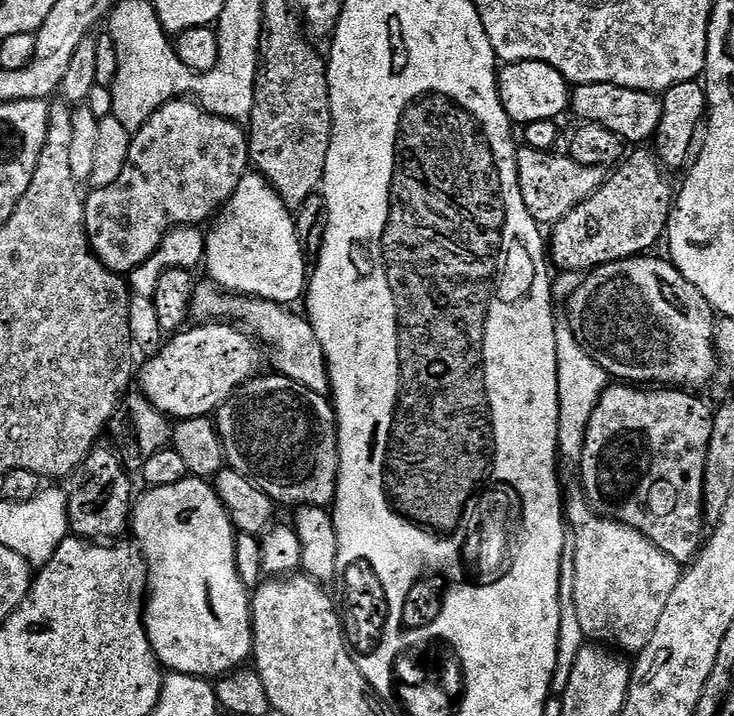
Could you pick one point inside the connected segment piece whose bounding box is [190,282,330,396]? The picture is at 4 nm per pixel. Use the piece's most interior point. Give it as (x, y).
(298, 355)

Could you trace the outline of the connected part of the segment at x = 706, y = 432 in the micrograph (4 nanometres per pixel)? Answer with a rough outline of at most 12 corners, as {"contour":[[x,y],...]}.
{"contour":[[613,383],[578,461],[588,505],[681,566],[706,543],[714,412]]}

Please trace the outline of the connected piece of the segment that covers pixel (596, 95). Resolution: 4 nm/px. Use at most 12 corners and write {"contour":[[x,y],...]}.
{"contour":[[613,84],[572,88],[571,115],[606,126],[625,145],[662,122],[655,92]]}

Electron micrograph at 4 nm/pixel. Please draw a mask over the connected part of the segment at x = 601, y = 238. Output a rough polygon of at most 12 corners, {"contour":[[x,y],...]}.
{"contour":[[651,147],[551,225],[584,274],[665,239],[674,184]]}

